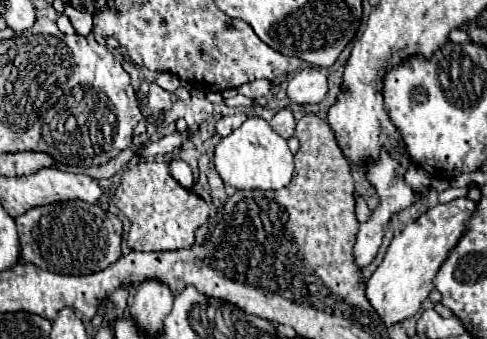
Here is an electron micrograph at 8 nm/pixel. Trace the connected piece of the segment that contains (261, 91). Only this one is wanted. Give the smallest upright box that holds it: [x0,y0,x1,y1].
[237,79,271,99]

